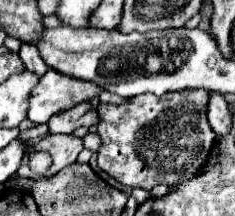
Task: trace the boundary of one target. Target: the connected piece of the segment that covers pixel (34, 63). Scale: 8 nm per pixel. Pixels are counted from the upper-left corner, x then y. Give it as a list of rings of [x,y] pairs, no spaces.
[[[22,44],[20,48],[20,58],[24,62],[24,66],[34,72],[36,76],[44,76],[46,74],[46,64],[42,64],[42,58],[38,56],[38,52],[34,52],[34,46],[32,44]]]

